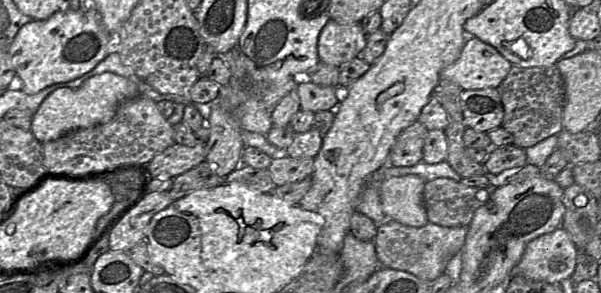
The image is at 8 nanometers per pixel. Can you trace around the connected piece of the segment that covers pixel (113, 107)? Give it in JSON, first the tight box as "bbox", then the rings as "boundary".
{"bbox":[31,72,138,143],"boundary":[[[111,72],[86,79],[79,87],[62,87],[52,92],[33,114],[31,132],[41,143],[56,140],[62,135],[82,128],[111,121],[120,105],[138,96],[137,85]]]}

